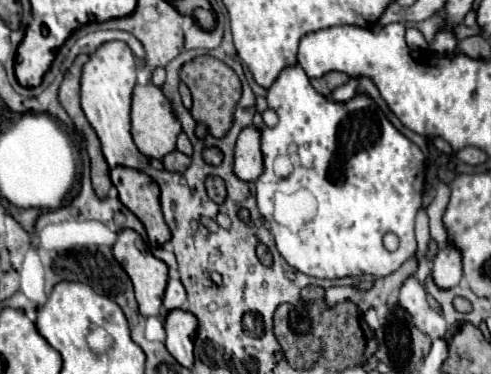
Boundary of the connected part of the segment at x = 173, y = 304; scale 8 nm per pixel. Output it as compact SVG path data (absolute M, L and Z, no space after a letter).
M169 279L167 289L165 289L165 297L163 297L163 307L167 311L173 311L173 309L181 309L183 303L185 303L185 289L183 289L181 281Z

